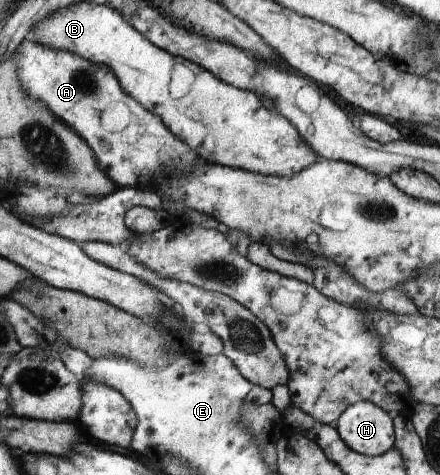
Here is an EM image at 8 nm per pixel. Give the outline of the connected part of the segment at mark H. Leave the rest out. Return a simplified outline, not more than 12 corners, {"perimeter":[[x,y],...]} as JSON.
{"perimeter":[[373,402],[350,405],[334,426],[357,453],[394,449],[394,418]]}

